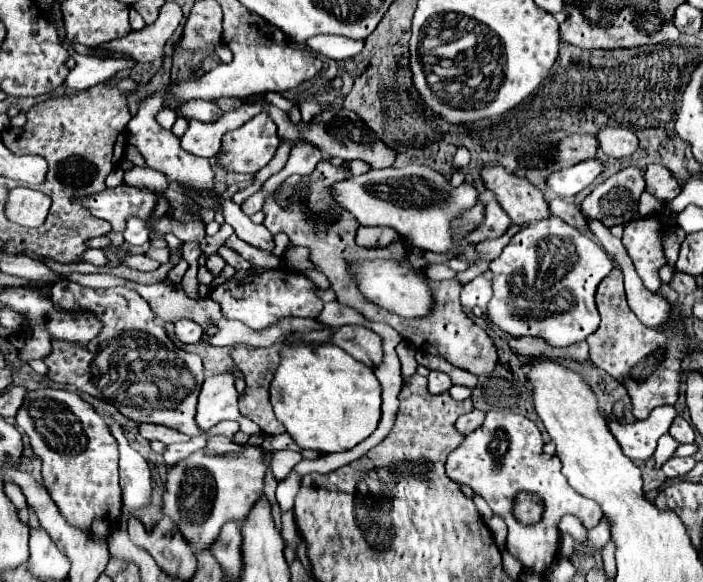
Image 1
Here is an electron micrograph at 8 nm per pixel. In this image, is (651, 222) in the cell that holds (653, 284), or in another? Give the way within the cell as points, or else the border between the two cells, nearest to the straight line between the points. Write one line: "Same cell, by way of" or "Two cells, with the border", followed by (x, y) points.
Same cell, by way of (645, 259), (635, 252)

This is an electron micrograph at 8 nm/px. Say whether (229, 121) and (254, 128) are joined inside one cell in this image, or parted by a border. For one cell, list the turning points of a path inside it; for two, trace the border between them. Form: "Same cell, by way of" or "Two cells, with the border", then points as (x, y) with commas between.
Two cells, with the border (217, 157), (221, 150), (222, 138), (225, 136), (225, 133), (238, 129), (249, 119), (255, 117), (255, 115), (264, 112)

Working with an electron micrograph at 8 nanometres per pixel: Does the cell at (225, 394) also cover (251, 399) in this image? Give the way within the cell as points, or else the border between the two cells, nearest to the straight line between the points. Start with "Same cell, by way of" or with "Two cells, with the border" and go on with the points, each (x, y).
Two cells, with the border (238, 397), (238, 408), (241, 415), (246, 417), (247, 420), (257, 423), (261, 428), (261, 432)

